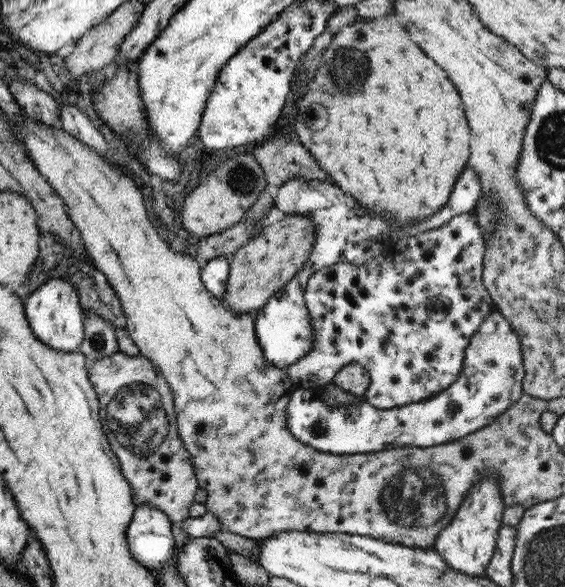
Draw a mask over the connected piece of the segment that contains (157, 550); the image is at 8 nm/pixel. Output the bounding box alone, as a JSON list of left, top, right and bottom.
[126,503,175,571]

